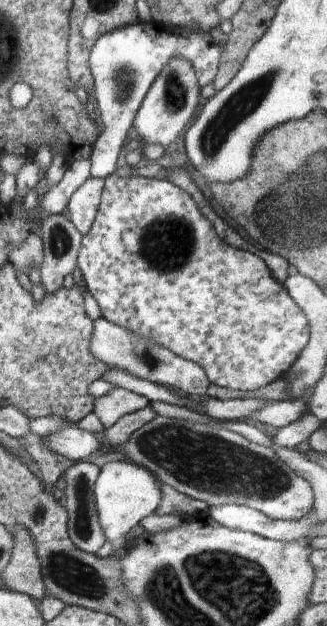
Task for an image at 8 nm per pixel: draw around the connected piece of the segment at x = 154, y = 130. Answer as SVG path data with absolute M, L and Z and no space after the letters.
M174 58L163 67L134 118L133 129L137 131L139 140L142 140L142 146L161 145L167 148L177 141L177 137L185 132L197 117L195 111L200 104L201 91L196 74L186 60Z

